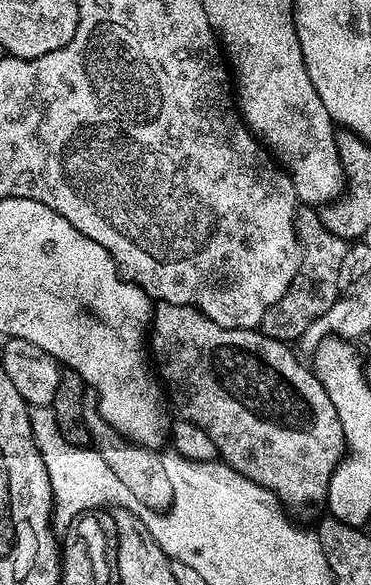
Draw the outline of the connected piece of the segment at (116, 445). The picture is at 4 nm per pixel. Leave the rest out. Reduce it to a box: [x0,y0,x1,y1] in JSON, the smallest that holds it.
[83,393,173,513]

